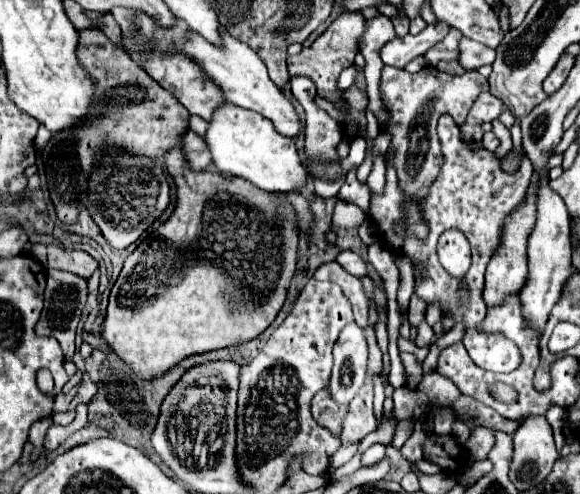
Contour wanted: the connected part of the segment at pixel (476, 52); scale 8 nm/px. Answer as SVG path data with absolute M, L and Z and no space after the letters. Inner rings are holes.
M462 38L462 42L458 44L460 50L460 66L464 70L478 70L484 64L492 64L496 58L496 52L490 50L488 46L482 46L480 42L474 42L470 38Z

